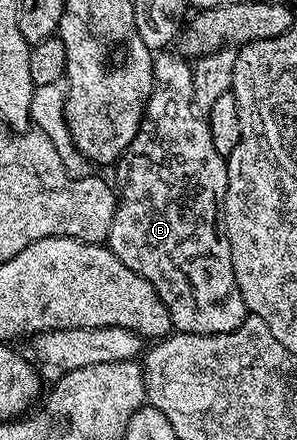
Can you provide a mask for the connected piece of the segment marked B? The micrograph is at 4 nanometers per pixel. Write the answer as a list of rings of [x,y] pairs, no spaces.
[[[165,49],[153,56],[153,92],[145,106],[139,133],[117,160],[117,212],[107,246],[135,273],[148,281],[163,301],[174,328],[182,335],[231,333],[246,317],[245,302],[235,281],[231,249],[223,234],[227,193],[227,159],[215,149],[209,124],[193,105],[193,68],[180,54]]]

